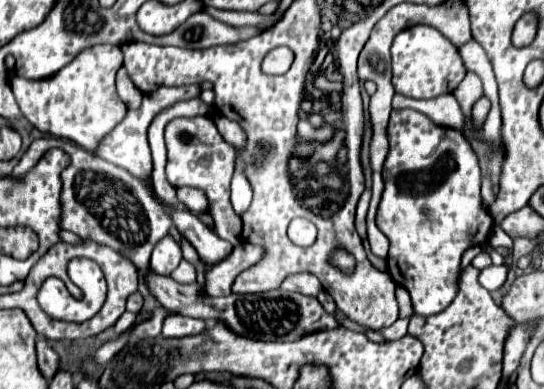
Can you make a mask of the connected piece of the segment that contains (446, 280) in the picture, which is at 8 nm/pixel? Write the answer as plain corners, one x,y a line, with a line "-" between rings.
395,127
397,133
387,133
387,139
389,139
389,153
387,153
387,159
383,163
383,181
385,181
385,191
383,191
383,197
381,197
381,203
379,203
379,209
377,209
377,227
387,235
387,239
391,241
391,247
389,247
389,257
387,257
387,271
389,275
393,277
393,281
397,285
403,285
409,295
411,295
411,303
413,303
413,311
415,315
435,315
439,311
443,311
451,301
453,297
457,295
457,273
459,273
459,263
461,263
461,255
469,249
469,247
475,247
475,245
485,245
491,237
491,229
493,229
493,217
487,209
483,209
481,205
481,195
479,195
479,189
481,189
481,169
479,169
479,161
477,161
477,155
475,151
471,149
469,141
465,139
465,135
459,131
459,129
449,129
449,127

